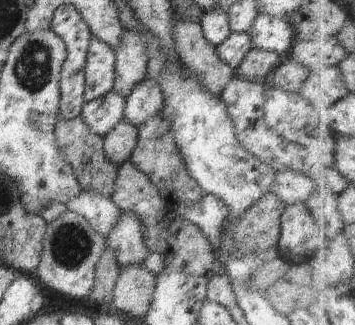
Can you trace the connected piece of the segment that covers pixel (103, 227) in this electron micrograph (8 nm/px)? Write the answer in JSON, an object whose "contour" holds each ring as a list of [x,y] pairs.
{"contour":[[[82,189],[76,200],[68,201],[65,204],[68,210],[82,215],[90,223],[92,229],[98,231],[104,239],[110,235],[116,221],[120,219],[121,211],[116,204],[96,191]]]}

